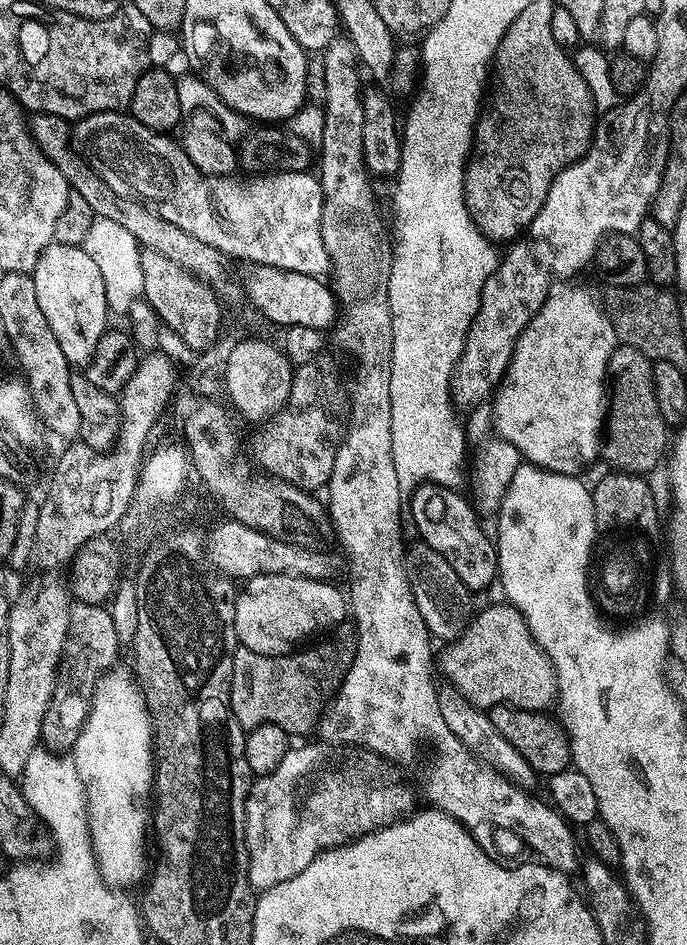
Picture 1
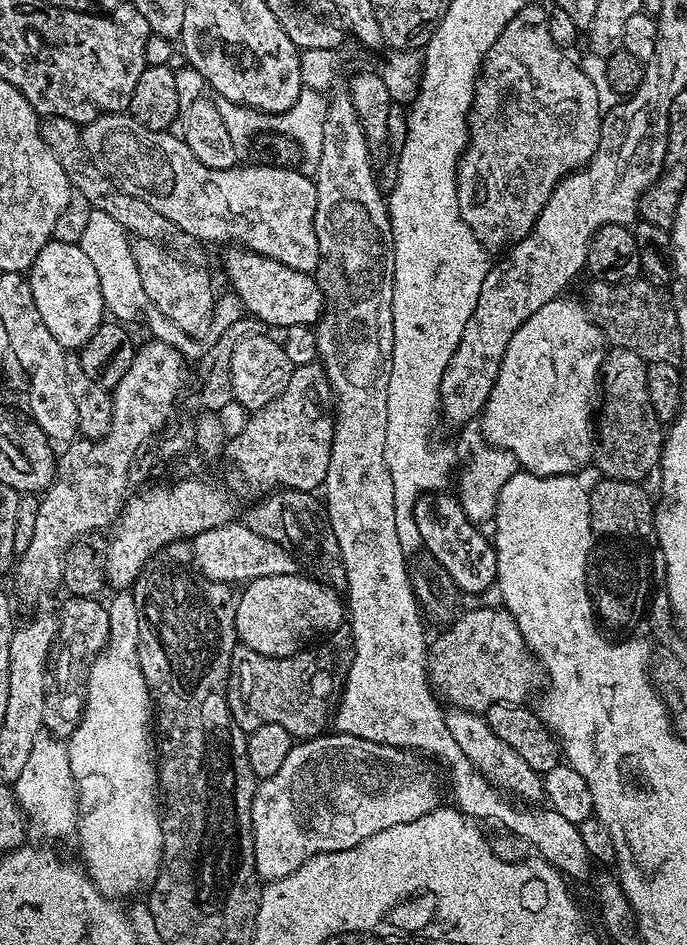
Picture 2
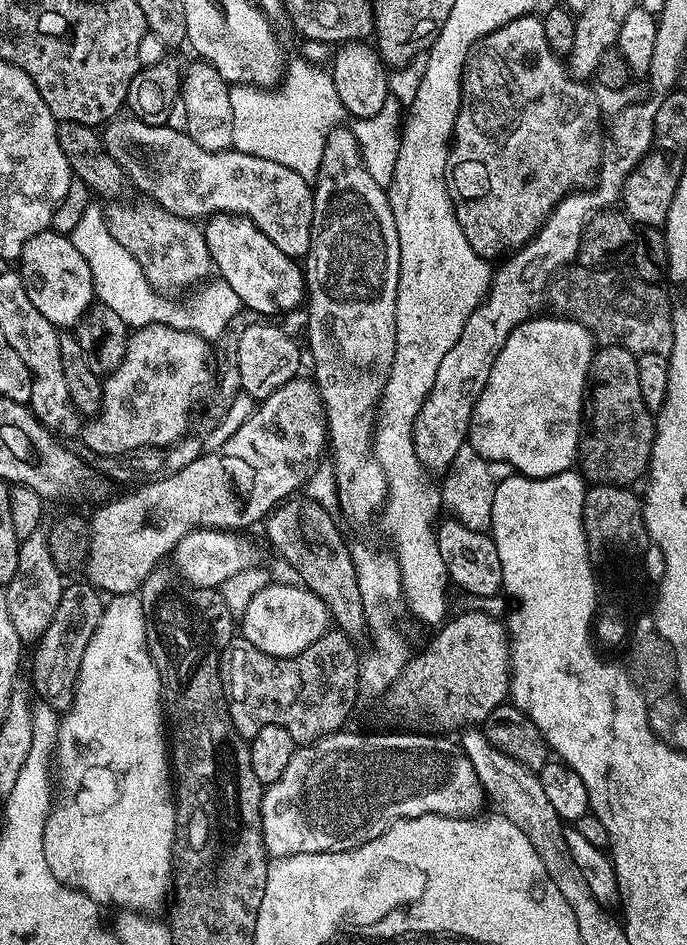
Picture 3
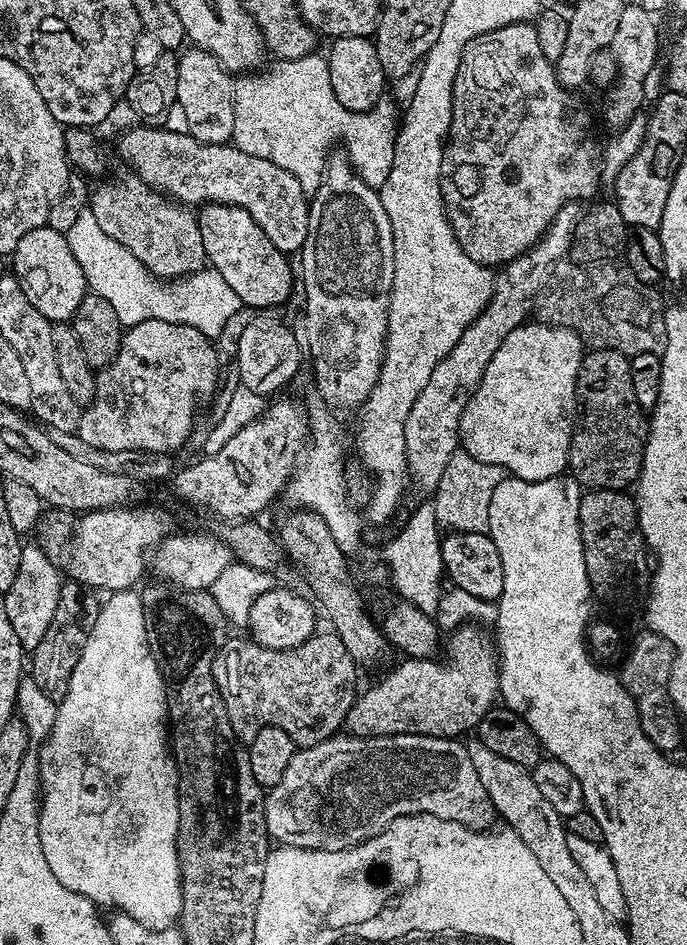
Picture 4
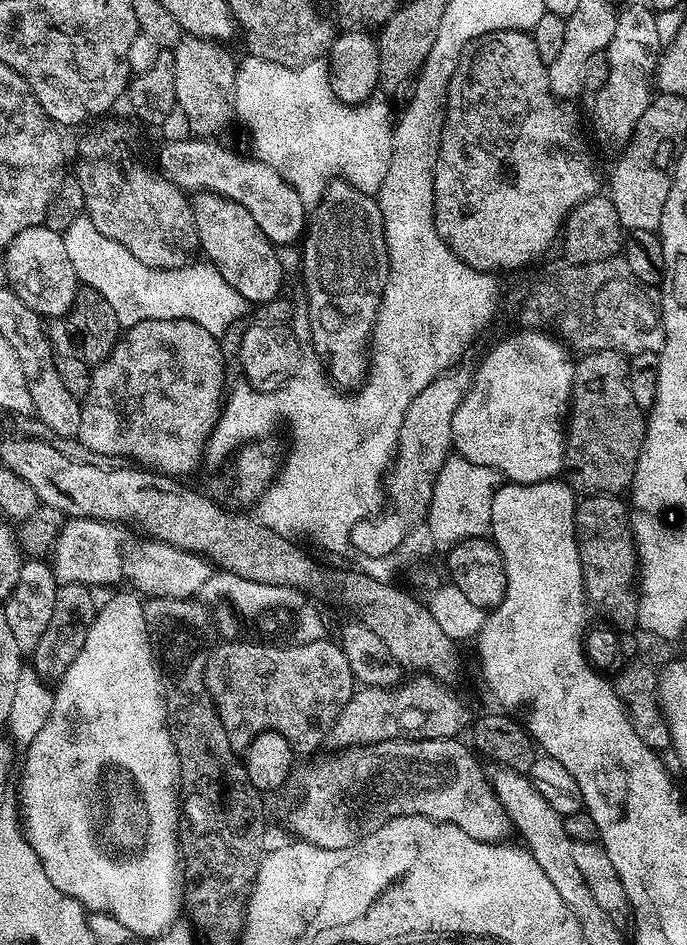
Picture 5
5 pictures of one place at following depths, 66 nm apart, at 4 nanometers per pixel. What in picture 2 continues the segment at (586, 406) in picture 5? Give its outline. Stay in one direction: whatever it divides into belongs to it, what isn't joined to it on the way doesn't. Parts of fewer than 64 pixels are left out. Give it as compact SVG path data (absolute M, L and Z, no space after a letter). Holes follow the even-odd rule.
M609 347L604 353L598 381L602 389L598 435L594 440L594 468L596 464L601 477L644 482L652 471L652 475L657 471L666 428L660 423L658 414L654 414L654 406L650 406L650 390L646 390L647 369L648 364L634 350Z

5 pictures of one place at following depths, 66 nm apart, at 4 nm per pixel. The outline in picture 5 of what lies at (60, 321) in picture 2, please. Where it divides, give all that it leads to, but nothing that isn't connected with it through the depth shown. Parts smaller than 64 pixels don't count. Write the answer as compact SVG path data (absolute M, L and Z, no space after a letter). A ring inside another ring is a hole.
M29 230L18 237L18 242L7 245L5 251L8 253L4 256L4 268L13 280L11 283L21 284L16 286L20 287L22 302L41 318L67 317L78 291L76 273L65 266L58 255L61 244L61 237L57 233Z

